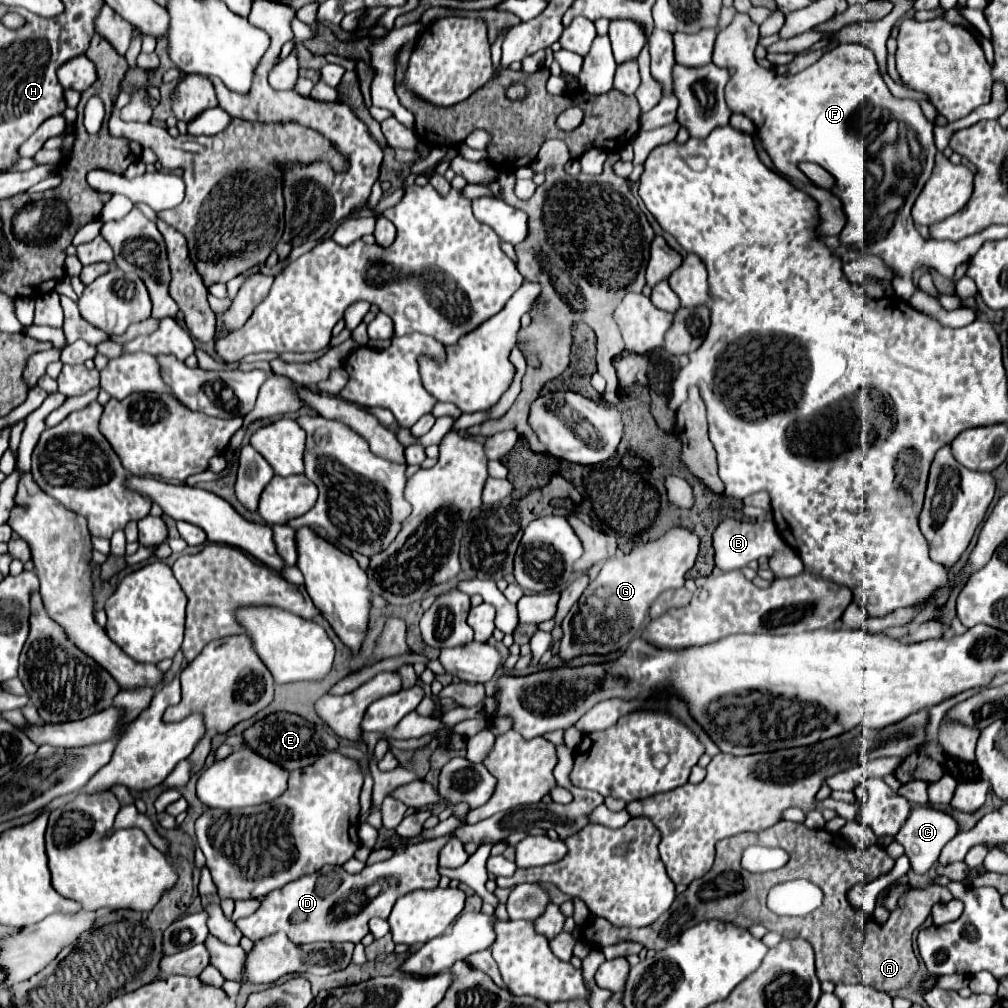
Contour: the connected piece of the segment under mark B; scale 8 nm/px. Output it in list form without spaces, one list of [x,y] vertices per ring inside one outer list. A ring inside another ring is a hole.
[[[725,519],[713,533],[713,547],[715,547],[715,565],[721,571],[743,569],[745,565],[749,565],[751,561],[757,561],[759,557],[769,559],[770,568],[776,578],[791,577],[803,571],[803,561],[779,537],[775,523],[741,523],[735,519]]]

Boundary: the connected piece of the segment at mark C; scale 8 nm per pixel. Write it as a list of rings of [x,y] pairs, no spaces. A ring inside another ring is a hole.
[[[915,805],[911,809],[911,815],[909,819],[905,821],[905,825],[899,829],[899,833],[893,837],[897,843],[901,843],[905,847],[905,855],[909,857],[911,861],[911,869],[917,873],[917,875],[925,875],[929,873],[933,867],[937,867],[939,863],[939,855],[941,855],[941,849],[957,835],[957,821],[943,813],[943,811],[937,811],[929,805]]]

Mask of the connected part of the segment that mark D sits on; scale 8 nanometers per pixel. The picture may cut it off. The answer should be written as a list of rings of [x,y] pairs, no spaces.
[[[449,835],[427,843],[411,845],[405,853],[395,853],[387,861],[367,865],[361,873],[355,875],[347,873],[341,865],[325,865],[319,871],[301,875],[293,883],[265,895],[259,909],[249,917],[237,919],[235,925],[251,941],[259,941],[277,931],[285,931],[287,937],[297,945],[317,941],[359,943],[369,933],[369,919],[387,919],[395,901],[401,895],[415,889],[437,887],[437,855],[439,849],[447,843],[447,839]]]

